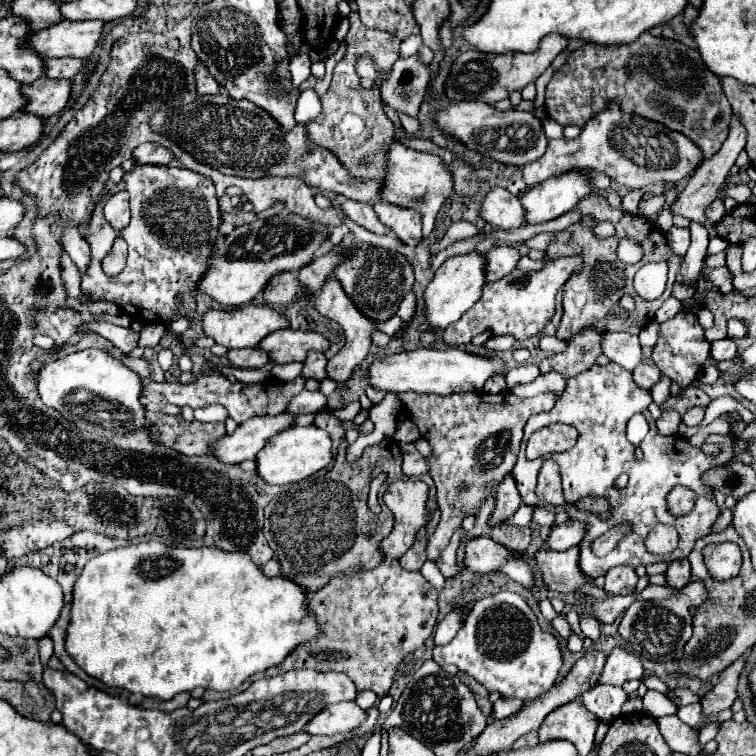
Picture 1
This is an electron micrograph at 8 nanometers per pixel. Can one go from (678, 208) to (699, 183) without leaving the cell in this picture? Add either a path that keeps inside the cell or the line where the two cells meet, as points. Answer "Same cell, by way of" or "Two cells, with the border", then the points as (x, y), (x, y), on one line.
Same cell, by way of (683, 198)

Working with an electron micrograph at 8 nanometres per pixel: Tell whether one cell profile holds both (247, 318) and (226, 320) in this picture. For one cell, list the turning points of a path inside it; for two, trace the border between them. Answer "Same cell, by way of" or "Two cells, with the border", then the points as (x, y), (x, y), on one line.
Same cell, by way of (236, 323)

